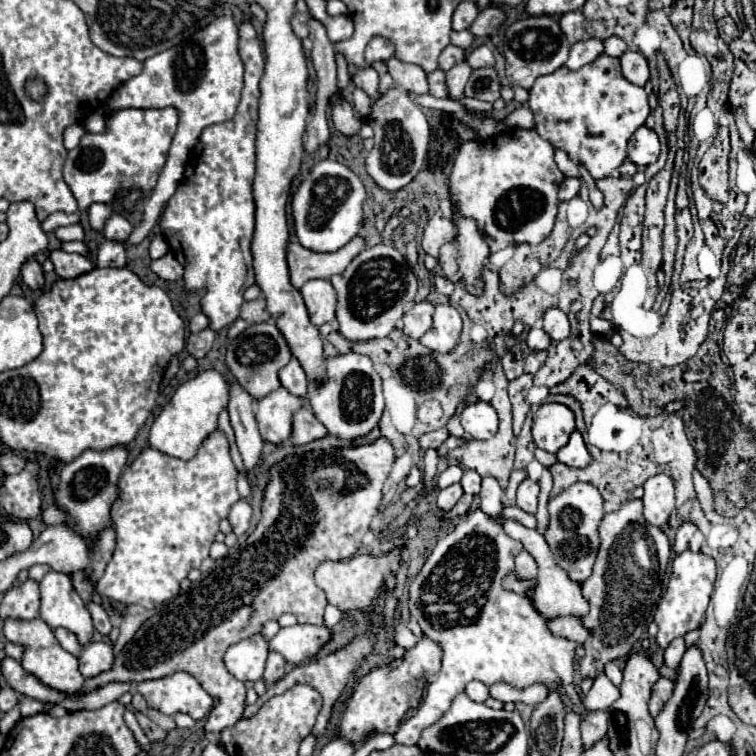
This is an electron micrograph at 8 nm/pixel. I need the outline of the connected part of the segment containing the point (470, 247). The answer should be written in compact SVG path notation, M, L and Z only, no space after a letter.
M458 219L458 275L466 285L468 293L474 297L482 295L482 265L490 255L484 237L478 233L478 227L472 219Z

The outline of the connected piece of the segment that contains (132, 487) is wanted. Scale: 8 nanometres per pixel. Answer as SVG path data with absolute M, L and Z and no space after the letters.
M214 431L198 449L198 455L190 461L174 459L158 449L144 449L138 459L126 467L118 487L120 495L114 503L114 525L116 525L116 547L104 576L94 584L102 596L126 605L142 605L146 609L164 606L180 594L180 581L186 579L188 571L200 567L208 557L208 549L214 543L214 535L220 531L218 523L228 515L232 503L240 499L236 489L238 471L230 459L228 441L222 431Z

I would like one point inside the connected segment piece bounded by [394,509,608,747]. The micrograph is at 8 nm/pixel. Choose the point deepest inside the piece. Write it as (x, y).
(486, 633)

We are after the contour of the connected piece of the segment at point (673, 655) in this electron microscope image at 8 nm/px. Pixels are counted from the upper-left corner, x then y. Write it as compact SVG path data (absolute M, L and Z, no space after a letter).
M676 637L664 651L664 663L672 669L678 669L680 665L680 659L682 659L682 653L684 653L686 645L684 645L684 637Z

